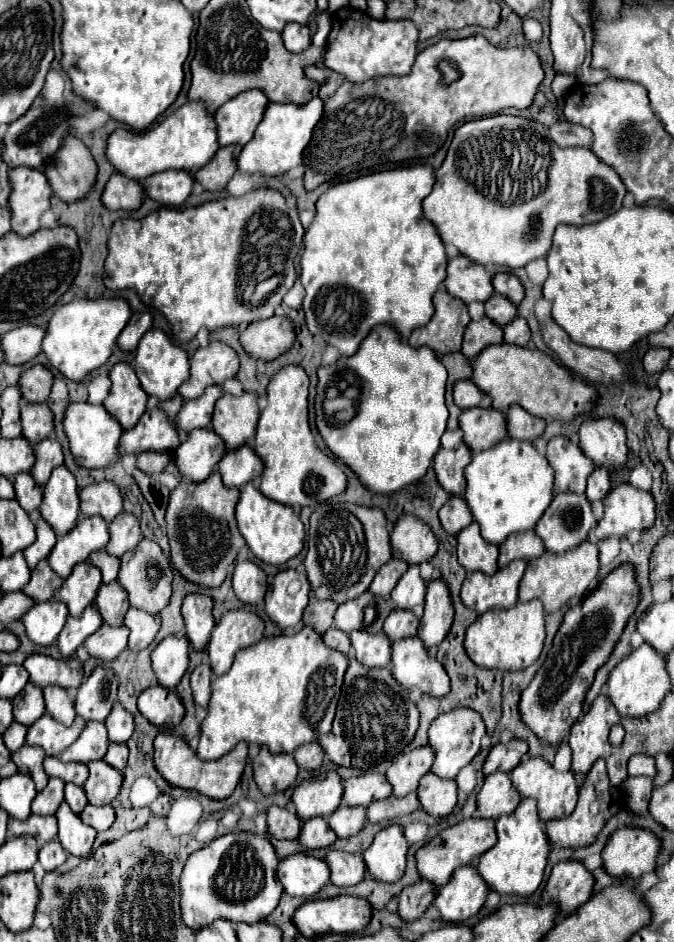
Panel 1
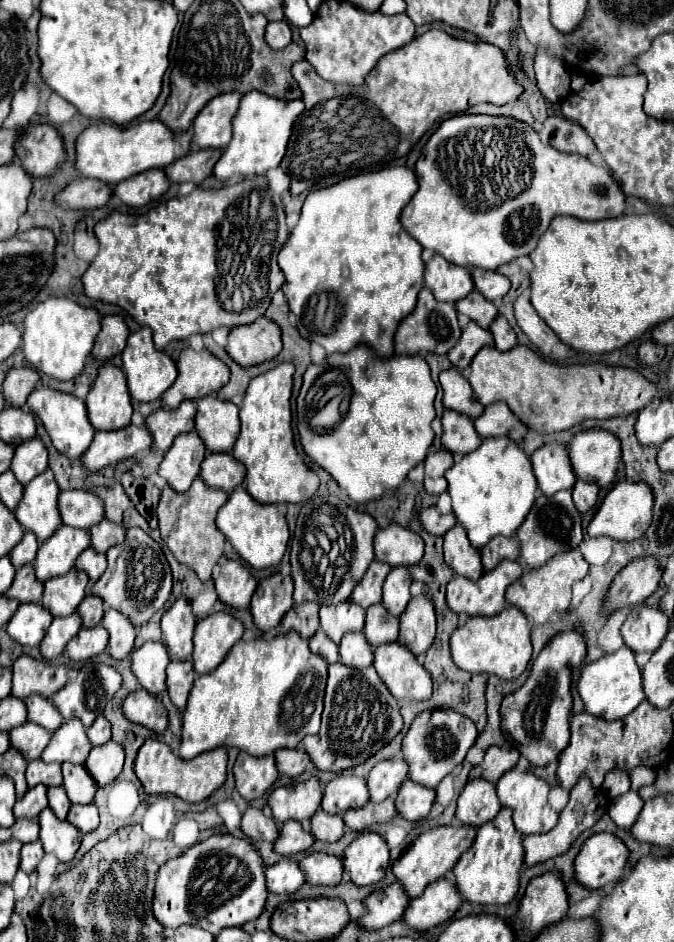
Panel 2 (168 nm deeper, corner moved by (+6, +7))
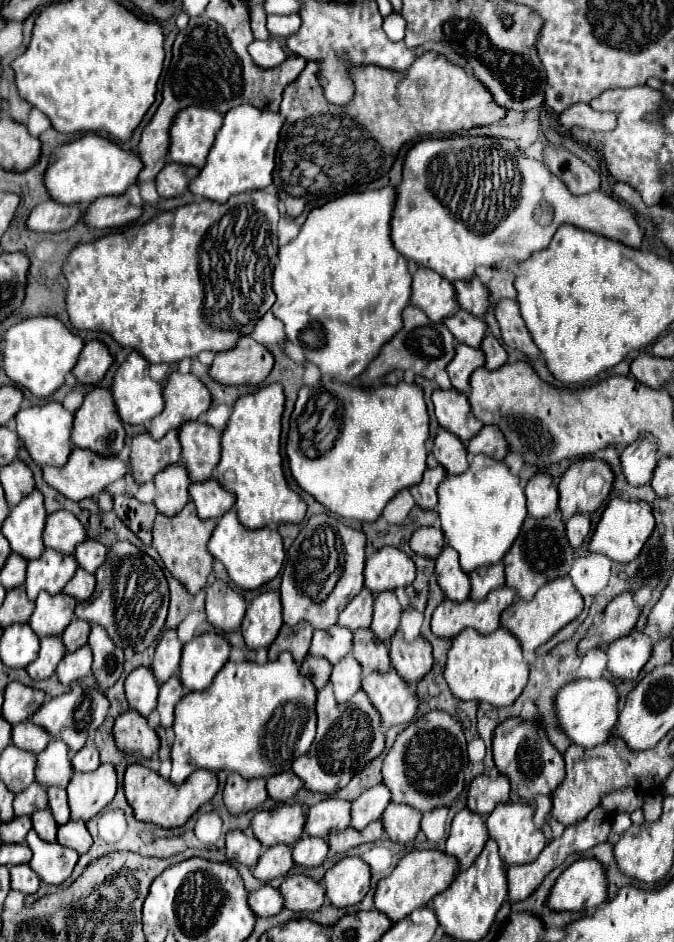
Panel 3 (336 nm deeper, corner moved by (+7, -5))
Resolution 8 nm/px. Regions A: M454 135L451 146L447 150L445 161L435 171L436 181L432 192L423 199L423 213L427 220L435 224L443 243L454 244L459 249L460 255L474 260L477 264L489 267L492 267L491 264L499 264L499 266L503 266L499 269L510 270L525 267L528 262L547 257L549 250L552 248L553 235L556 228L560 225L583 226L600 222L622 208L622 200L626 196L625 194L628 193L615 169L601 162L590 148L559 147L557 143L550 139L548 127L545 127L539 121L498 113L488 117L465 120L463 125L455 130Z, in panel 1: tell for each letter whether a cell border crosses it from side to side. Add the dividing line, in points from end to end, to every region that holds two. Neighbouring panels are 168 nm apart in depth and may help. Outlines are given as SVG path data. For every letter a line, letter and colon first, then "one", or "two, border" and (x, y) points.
A: one

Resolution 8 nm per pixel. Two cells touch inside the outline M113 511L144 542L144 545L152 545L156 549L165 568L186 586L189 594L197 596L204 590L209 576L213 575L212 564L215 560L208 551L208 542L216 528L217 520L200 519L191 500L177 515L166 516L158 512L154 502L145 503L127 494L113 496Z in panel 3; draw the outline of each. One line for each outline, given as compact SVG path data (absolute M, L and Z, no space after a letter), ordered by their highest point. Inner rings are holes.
M127 494L115 495L113 511L144 542L144 545L153 546L153 522L159 513L154 502L145 503Z
M191 500L177 515L166 516L164 513L157 513L154 518L153 547L164 562L165 568L186 586L187 592L191 595L197 596L200 591L204 590L209 576L213 575L212 564L215 560L208 551L208 542L216 525L215 519L200 519L196 506Z

